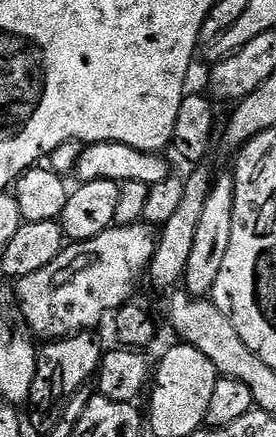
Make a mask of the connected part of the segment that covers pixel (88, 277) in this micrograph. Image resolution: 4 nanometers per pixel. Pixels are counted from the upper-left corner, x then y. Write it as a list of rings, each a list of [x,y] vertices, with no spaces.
[[[146,224],[113,225],[92,240],[67,245],[48,268],[17,279],[25,329],[35,339],[57,340],[98,328],[94,326],[101,324],[105,314],[113,315],[133,299],[138,281],[149,271],[155,247],[155,231]]]

